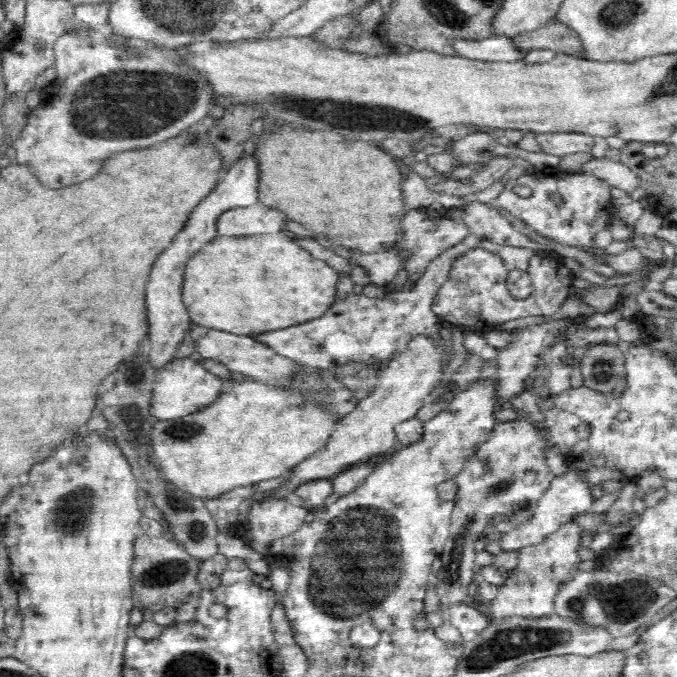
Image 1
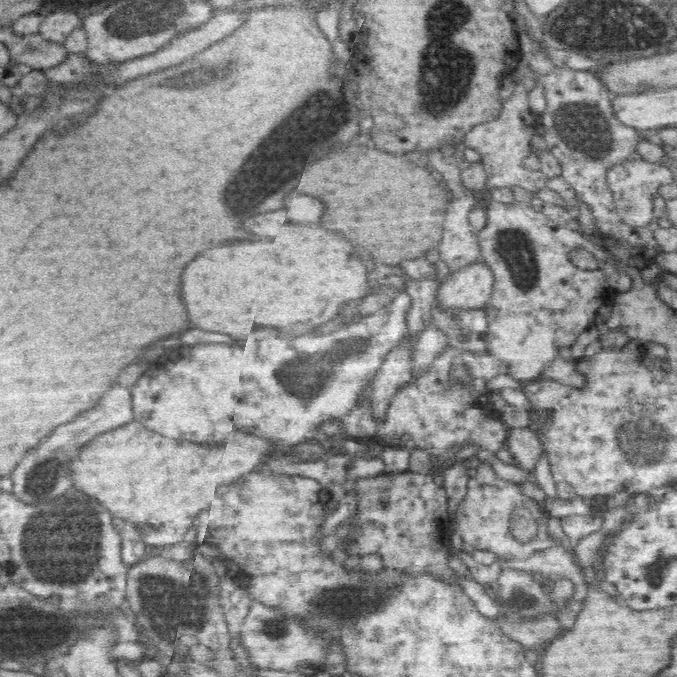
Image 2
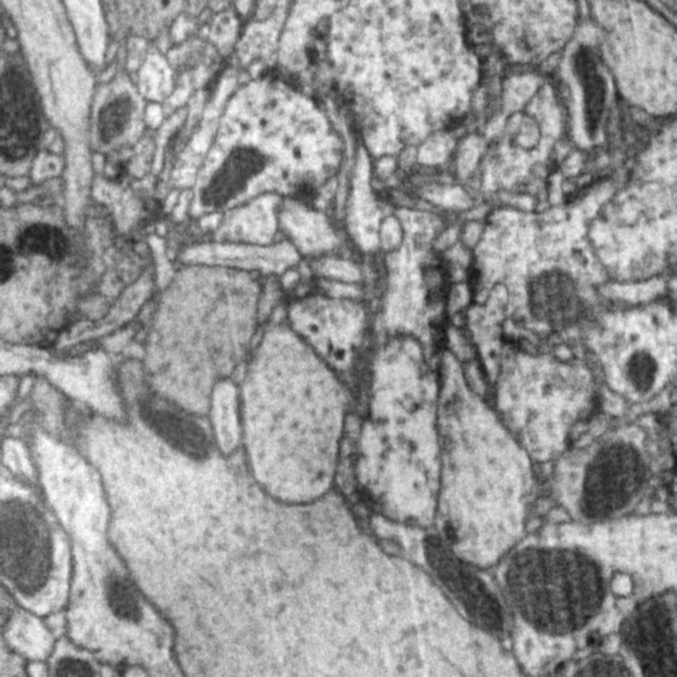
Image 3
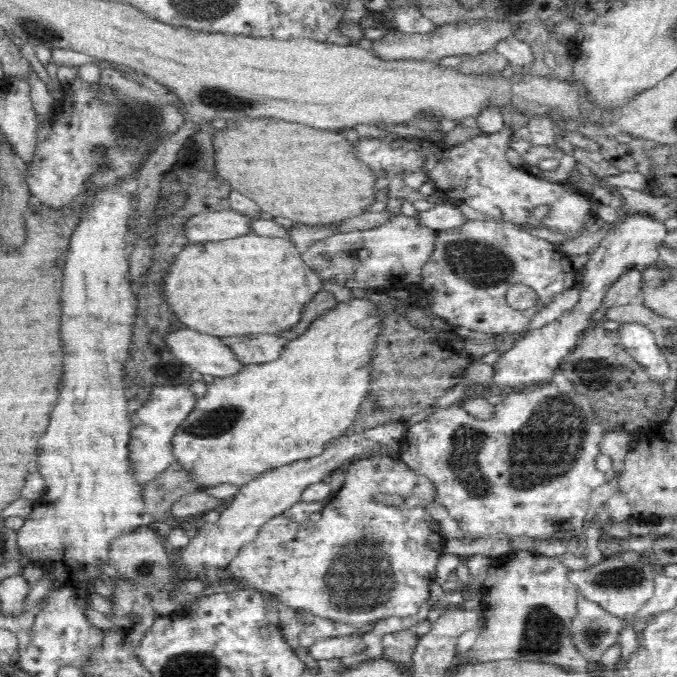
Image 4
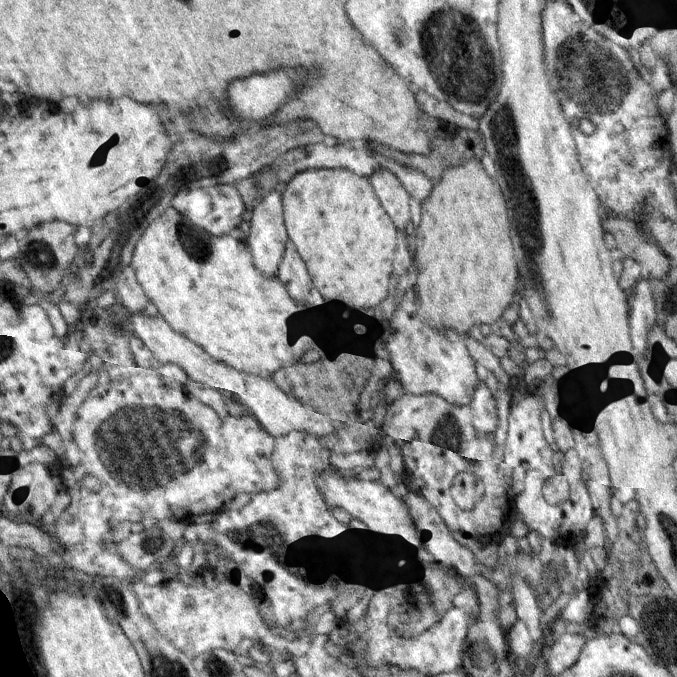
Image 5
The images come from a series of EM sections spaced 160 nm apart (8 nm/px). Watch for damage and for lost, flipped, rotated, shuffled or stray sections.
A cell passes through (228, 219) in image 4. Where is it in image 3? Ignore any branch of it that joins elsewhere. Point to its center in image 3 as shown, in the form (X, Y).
(226, 428)

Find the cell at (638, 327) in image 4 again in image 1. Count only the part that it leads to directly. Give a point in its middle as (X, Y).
(672, 428)

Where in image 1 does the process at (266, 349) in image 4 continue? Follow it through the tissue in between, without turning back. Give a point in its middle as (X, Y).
(360, 327)

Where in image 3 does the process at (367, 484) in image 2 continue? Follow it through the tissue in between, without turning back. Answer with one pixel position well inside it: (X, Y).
(551, 272)

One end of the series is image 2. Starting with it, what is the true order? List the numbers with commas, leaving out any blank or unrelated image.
2, 3, 1, 5, 4

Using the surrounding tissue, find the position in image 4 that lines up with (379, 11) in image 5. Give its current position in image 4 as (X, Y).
(58, 165)

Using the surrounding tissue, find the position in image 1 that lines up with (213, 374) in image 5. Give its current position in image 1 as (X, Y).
(330, 458)

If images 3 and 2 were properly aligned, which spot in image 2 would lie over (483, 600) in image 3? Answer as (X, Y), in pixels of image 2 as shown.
(61, 464)

